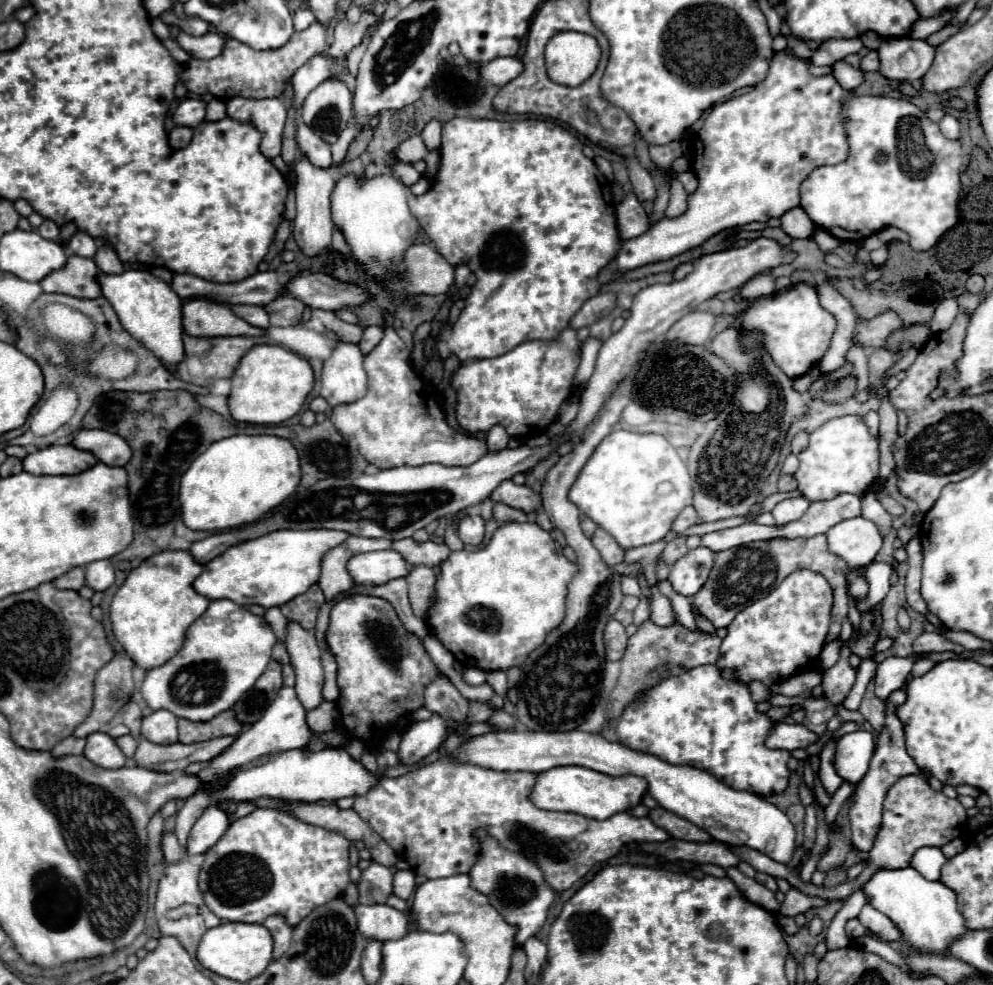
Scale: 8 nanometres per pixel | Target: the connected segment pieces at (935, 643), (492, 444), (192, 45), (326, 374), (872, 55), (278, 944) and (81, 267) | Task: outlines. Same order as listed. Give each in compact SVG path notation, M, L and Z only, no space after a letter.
M933 633L933 637L917 637L915 643L913 643L913 651L915 651L915 653L939 653L939 651L963 653L965 649L963 649L961 645L949 643L943 635Z
M495 425L495 429L491 429L491 433L487 433L487 449L489 453L497 453L507 449L509 443L509 435L501 425Z
M217 31L207 33L207 37L191 37L187 33L179 33L179 37L177 37L177 43L197 59L219 57L219 53L223 53L225 41L227 39Z
M339 341L331 357L323 363L321 397L331 407L359 399L367 389L363 353L357 343Z
M869 51L869 53L861 59L861 69L863 69L863 71L877 71L877 69L879 69L877 51Z
M271 915L265 919L265 927L271 931L273 941L275 941L275 949L273 949L273 957L279 959L291 945L291 935L293 935L293 927L285 921L283 915Z
M71 255L63 269L53 271L41 281L41 287L45 293L65 293L79 299L97 299L101 297L99 267L93 259Z

